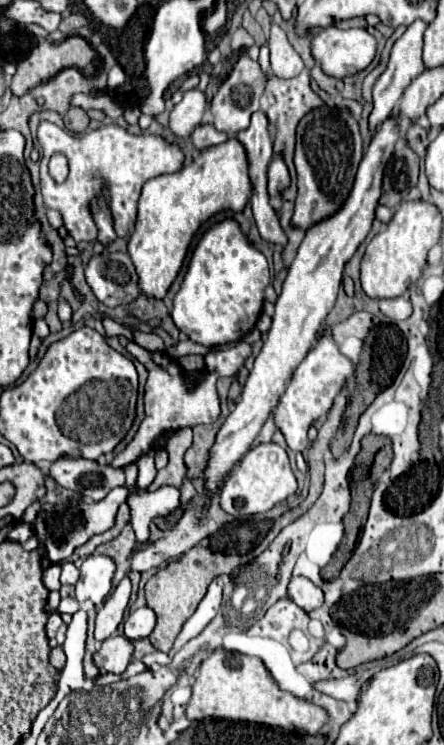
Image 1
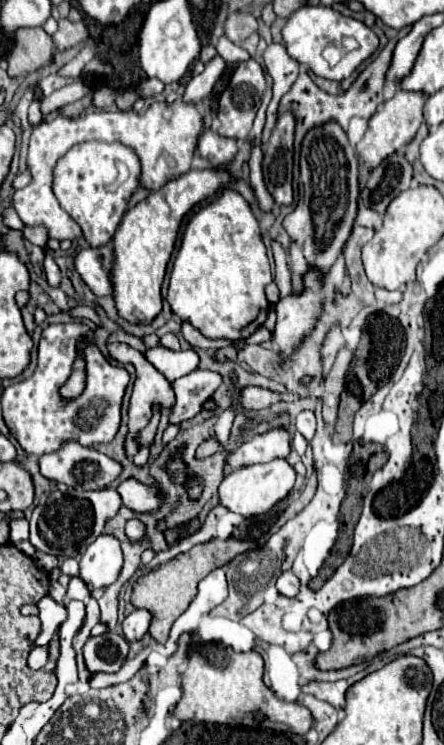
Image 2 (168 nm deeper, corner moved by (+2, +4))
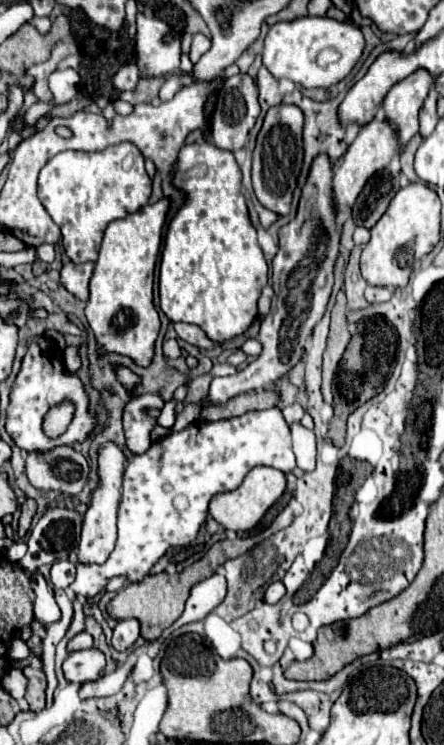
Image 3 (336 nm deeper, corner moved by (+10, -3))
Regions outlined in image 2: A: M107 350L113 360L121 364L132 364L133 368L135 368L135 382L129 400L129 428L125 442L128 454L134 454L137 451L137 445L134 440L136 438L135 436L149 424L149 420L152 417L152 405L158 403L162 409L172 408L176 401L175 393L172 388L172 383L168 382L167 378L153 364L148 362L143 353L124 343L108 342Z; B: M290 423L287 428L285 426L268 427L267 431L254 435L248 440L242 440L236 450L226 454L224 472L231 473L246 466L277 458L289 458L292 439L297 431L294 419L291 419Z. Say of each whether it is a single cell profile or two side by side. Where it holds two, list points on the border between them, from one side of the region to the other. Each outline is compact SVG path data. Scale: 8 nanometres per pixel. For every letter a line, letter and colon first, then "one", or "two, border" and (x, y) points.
A: one
B: one

